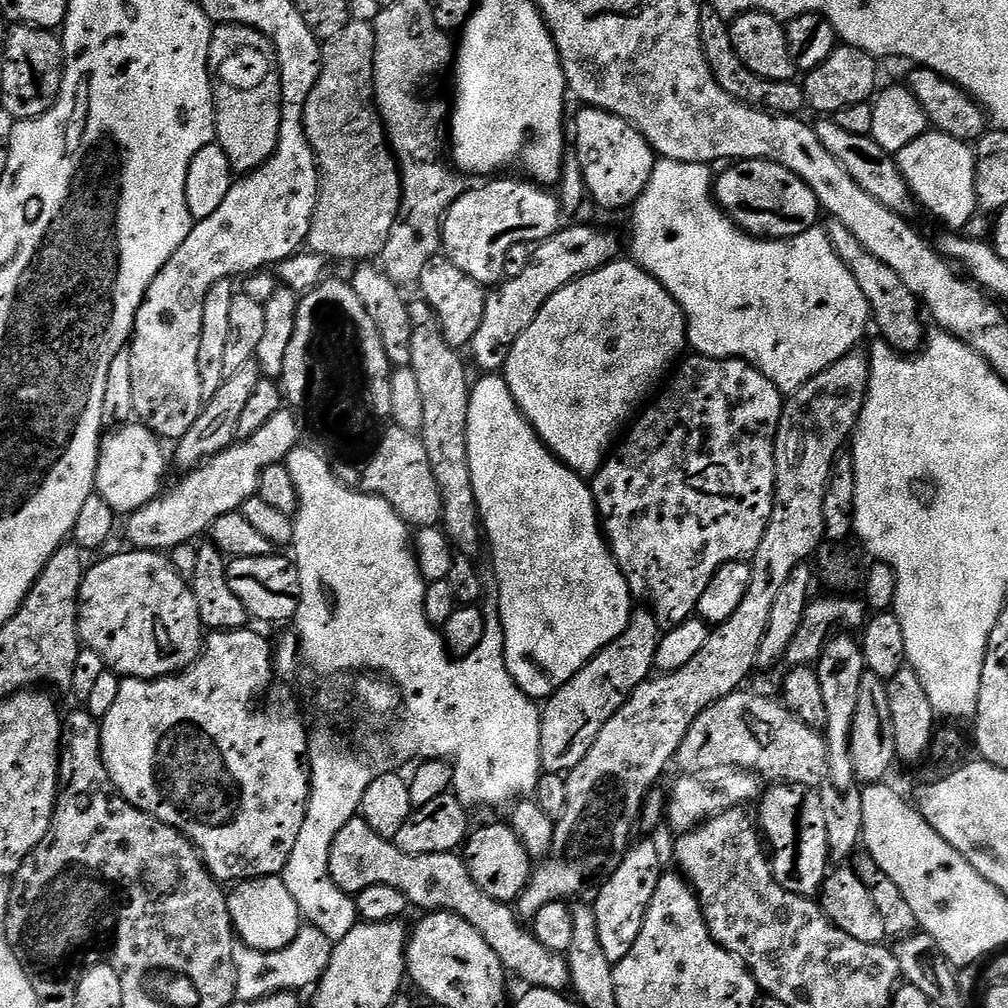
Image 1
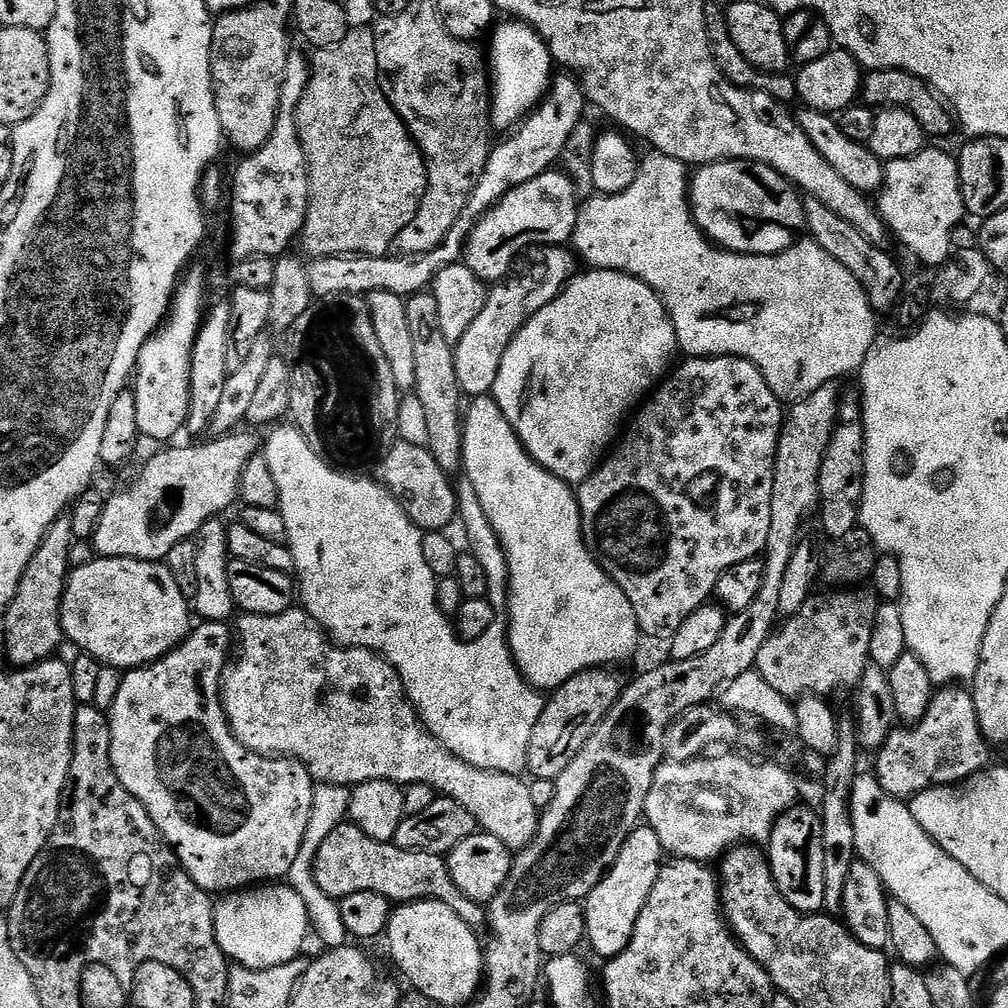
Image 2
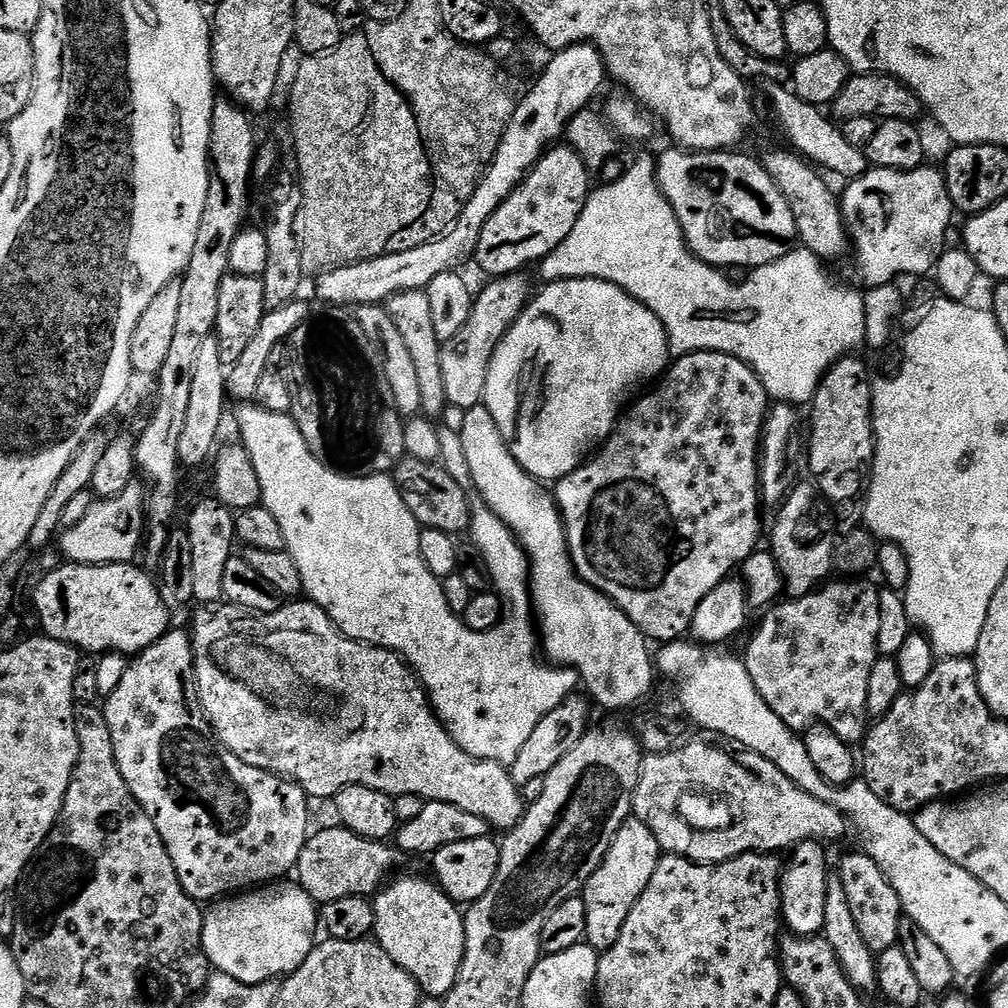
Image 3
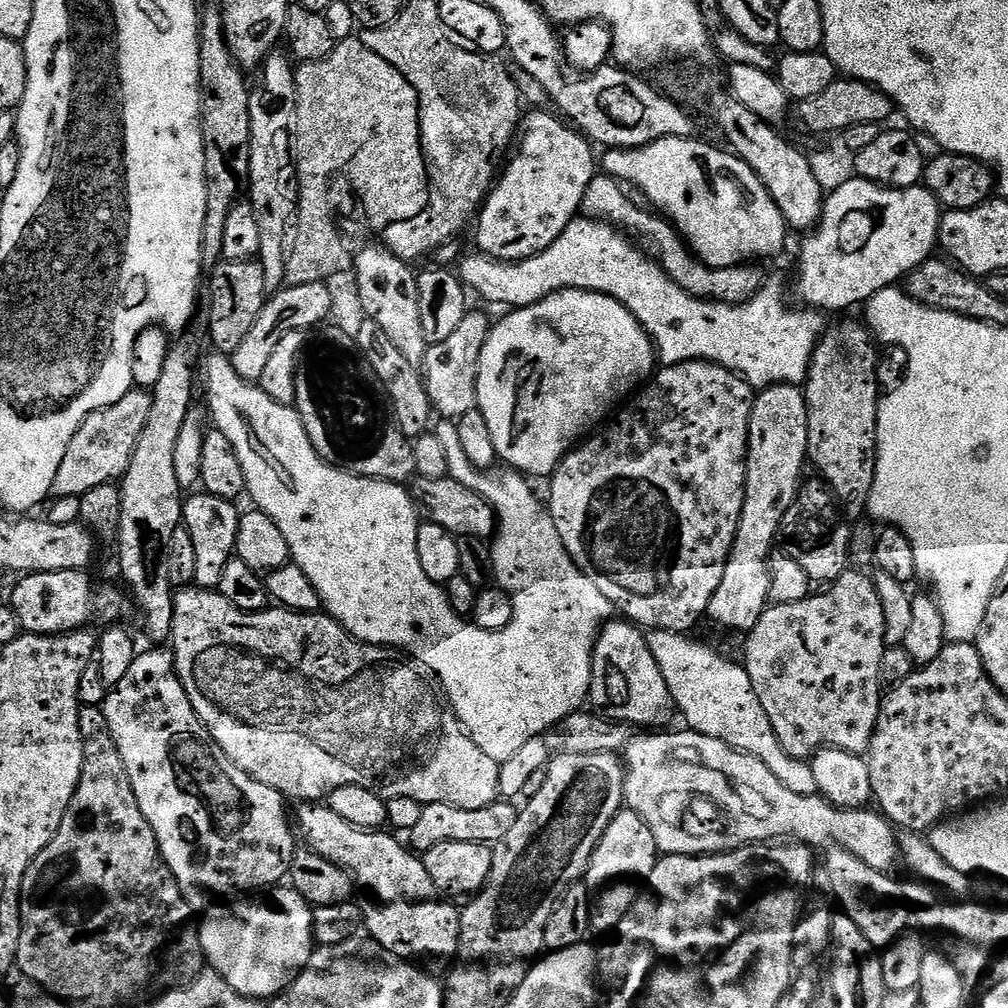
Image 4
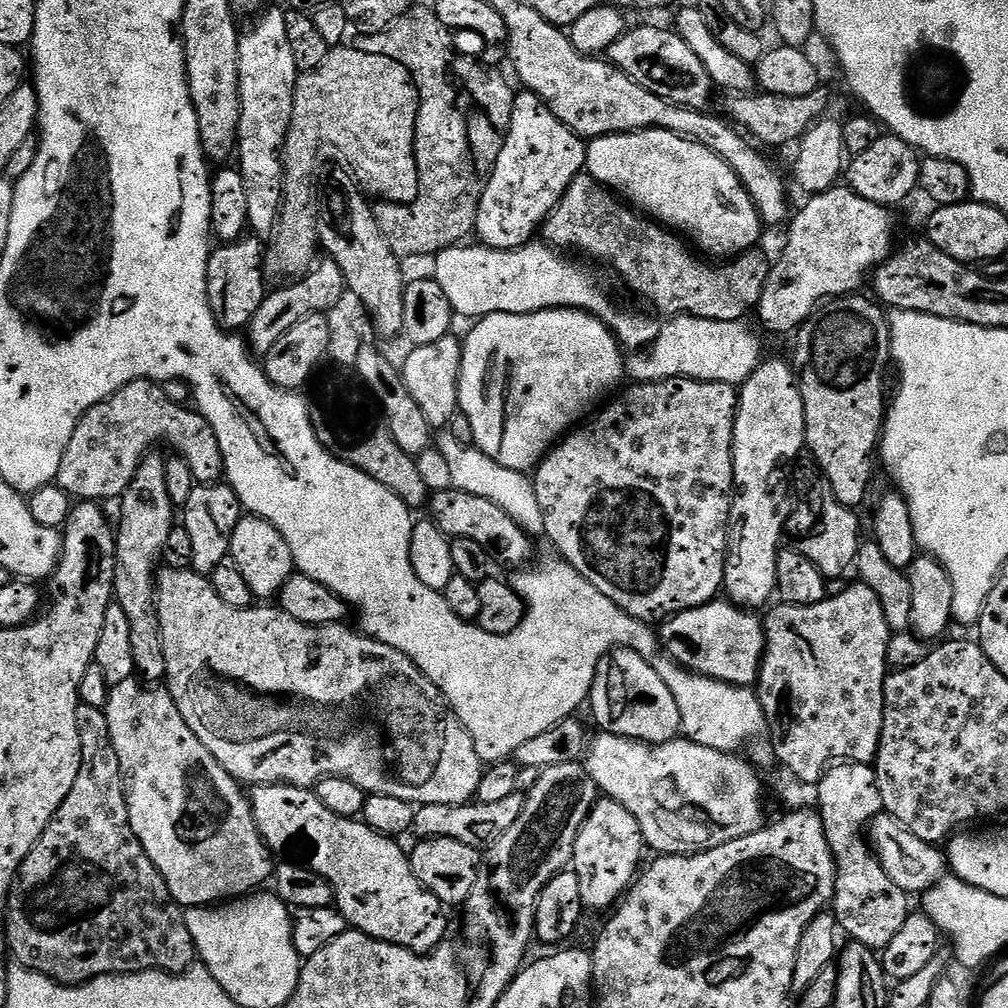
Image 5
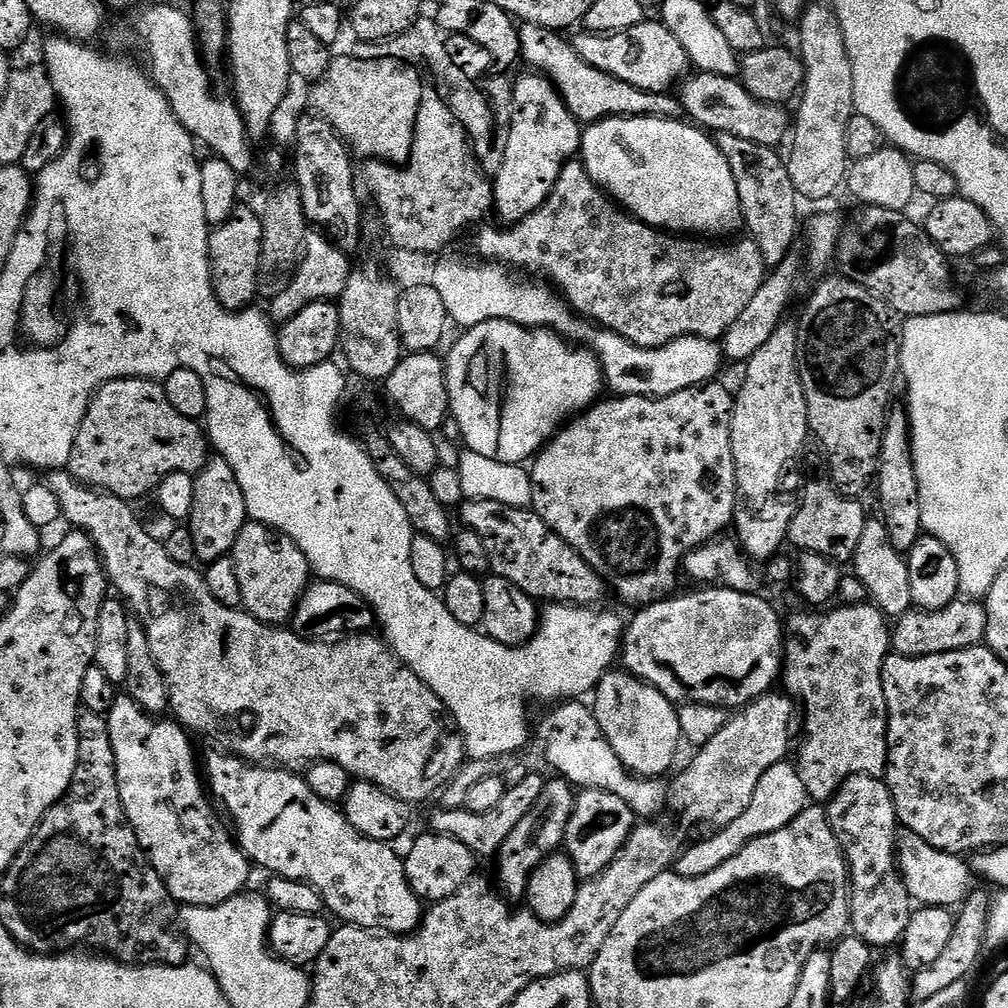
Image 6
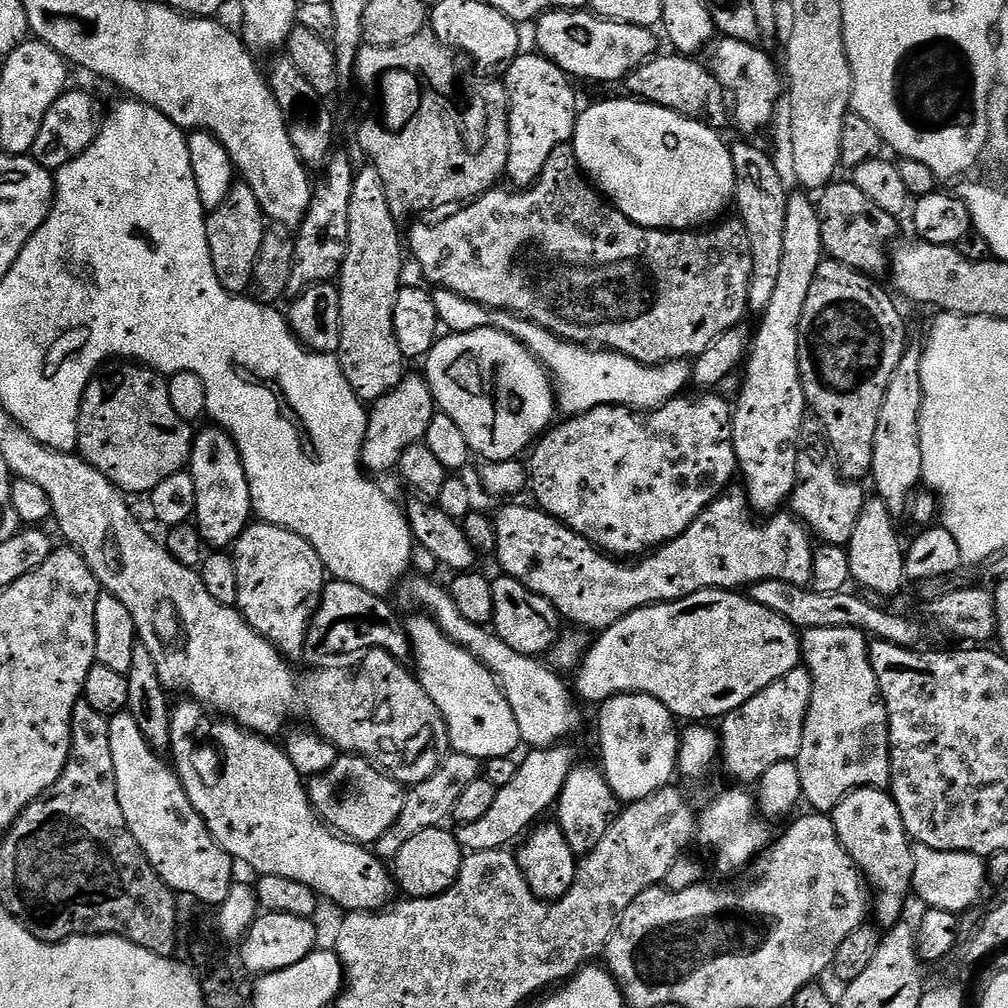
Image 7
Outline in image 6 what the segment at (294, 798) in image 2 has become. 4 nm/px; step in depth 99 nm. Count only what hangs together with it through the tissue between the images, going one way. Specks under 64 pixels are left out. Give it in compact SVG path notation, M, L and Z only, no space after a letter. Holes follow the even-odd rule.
M126 694L117 695L106 719L110 742L114 746L118 790L124 803L124 813L132 823L138 842L148 853L149 862L156 867L173 898L184 906L214 906L245 891L249 887L248 875L254 871L253 865L233 833L224 829L223 822L212 809L213 801L206 791L201 769L200 772L196 769L196 752L188 741L189 733L175 719L164 720L168 718L157 718L143 712Z

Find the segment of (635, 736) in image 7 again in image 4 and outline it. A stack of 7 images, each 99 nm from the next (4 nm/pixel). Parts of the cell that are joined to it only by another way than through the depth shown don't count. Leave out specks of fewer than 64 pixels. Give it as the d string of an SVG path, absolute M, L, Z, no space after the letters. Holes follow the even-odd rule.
M613 619L600 629L592 655L590 704L597 713L607 716L609 720L619 720L621 724L631 724L640 730L656 730L667 725L664 723L668 715L674 712L672 695L666 686L666 678L662 678L662 670L658 670L658 662L654 662L647 635L627 619Z

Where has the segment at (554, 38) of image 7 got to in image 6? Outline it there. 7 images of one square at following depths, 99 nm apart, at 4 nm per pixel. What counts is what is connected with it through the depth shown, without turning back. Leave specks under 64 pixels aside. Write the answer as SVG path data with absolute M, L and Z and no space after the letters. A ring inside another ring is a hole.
M652 18L621 32L580 30L576 37L571 37L570 43L582 62L590 62L594 70L616 76L622 82L630 82L630 86L638 86L638 90L671 93L690 72L688 55L686 50L682 50L682 42L670 34L663 22L656 21L655 24Z

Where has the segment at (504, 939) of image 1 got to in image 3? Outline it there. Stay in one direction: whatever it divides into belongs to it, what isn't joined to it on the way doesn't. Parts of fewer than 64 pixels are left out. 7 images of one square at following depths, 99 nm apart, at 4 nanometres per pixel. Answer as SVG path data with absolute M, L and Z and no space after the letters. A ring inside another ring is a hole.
M335 827L324 828L321 832L313 831L309 835L302 846L302 854L298 854L295 879L317 905L338 902L338 898L351 896L375 897L385 887L388 872L399 866L402 859L400 849L382 840L362 838L346 827Z

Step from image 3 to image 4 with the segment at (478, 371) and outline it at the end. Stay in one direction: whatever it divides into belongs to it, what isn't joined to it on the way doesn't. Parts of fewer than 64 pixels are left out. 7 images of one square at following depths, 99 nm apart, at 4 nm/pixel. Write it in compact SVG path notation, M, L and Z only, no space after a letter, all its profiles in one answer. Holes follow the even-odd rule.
M470 310L462 318L462 323L446 342L438 342L429 347L422 365L424 385L437 417L457 421L462 414L476 408L476 383L478 382L478 362L480 351L490 331L490 319L484 312Z

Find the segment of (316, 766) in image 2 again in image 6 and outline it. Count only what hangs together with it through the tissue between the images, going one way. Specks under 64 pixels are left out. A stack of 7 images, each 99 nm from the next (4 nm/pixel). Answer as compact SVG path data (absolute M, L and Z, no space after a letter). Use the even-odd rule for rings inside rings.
M52 470L47 473L46 482L54 494L58 494L60 499L60 511L65 521L72 523L71 527L81 530L96 543L96 551L100 553L100 559L104 561L104 570L110 581L111 587L116 588L122 597L125 605L133 613L144 616L144 624L148 645L162 670L162 674L168 683L168 702L175 719L179 721L185 729L193 733L205 732L208 736L213 736L217 740L217 745L223 746L229 753L235 754L249 762L263 762L265 765L283 766L289 770L299 769L309 762L317 760L332 760L338 766L342 766L356 780L368 780L371 784L377 784L382 790L386 790L399 800L406 800L409 804L419 805L419 800L428 800L437 795L444 785L452 779L452 775L459 770L466 759L466 749L464 737L459 728L456 727L456 720L452 717L444 701L418 678L407 666L396 657L396 653L388 647L387 643L379 635L373 634L352 634L347 638L336 638L329 642L323 640L307 640L304 636L299 636L294 630L289 630L284 626L273 626L264 624L240 608L231 608L214 598L210 594L208 584L204 581L203 575L195 567L179 564L170 558L170 554L165 550L163 543L155 540L150 533L144 529L142 521L136 517L136 512L129 501L112 496L109 492L97 490L87 484L81 484L67 470Z

